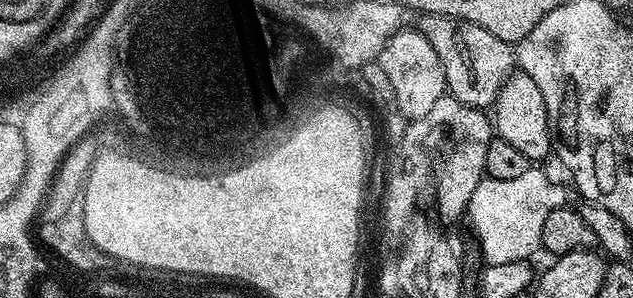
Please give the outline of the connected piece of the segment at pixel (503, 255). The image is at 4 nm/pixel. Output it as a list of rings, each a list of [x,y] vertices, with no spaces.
[[[532,166],[520,174],[520,178],[484,178],[476,186],[470,199],[468,221],[474,227],[474,236],[485,263],[496,265],[531,259],[533,252],[542,248],[542,231],[548,214],[567,207],[565,190],[538,168],[541,167]]]

